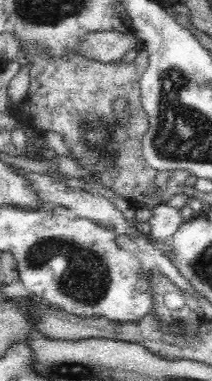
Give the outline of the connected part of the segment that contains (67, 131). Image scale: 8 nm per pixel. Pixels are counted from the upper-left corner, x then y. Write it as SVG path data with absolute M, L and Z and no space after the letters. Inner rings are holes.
M23 44L17 49L19 61L27 67L29 93L23 101L21 118L27 121L34 129L40 131L56 131L61 134L70 155L77 164L87 171L87 175L79 177L84 182L98 182L102 187L109 189L114 196L125 198L135 211L141 208L152 209L157 203L168 201L179 193L184 193L185 181L190 176L187 170L159 171L151 168L144 161L142 155L142 137L148 129L148 118L140 103L140 75L148 67L148 53L141 44L136 49L136 58L131 62L118 60L117 62L103 63L89 60L77 54L66 56L49 56L47 50L33 52ZM124 99L128 103L128 115L131 121L125 125L118 123L117 114L113 110L113 103Z

